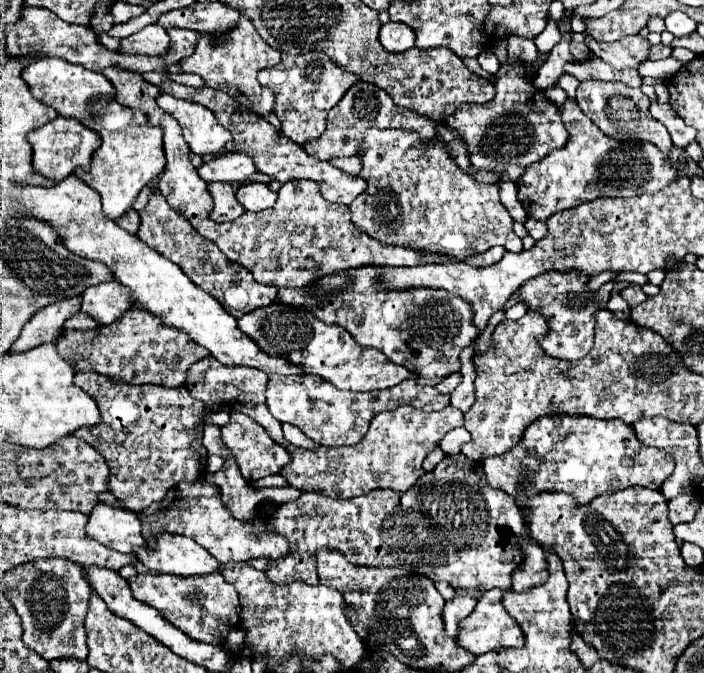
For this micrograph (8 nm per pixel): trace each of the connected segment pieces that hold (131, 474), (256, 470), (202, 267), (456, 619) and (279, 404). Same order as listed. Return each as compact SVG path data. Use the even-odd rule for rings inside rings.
M77 372L75 384L83 388L99 406L101 412L101 424L87 426L75 432L81 440L91 444L101 452L105 462L111 468L109 476L109 490L113 496L123 504L129 512L143 512L151 502L157 502L167 494L171 486L177 486L183 480L197 480L205 474L205 462L207 462L207 450L201 444L203 434L203 408L205 404L189 394L185 386L181 388L165 388L157 384L125 384L121 380L105 378L95 372Z
M243 412L231 414L231 420L229 420L229 424L225 424L221 428L221 434L223 434L223 442L233 452L233 456L237 460L237 466L239 466L239 470L241 470L241 474L243 474L243 478L247 482L255 482L259 478L265 478L265 476L271 476L271 474L279 474L279 470L289 462L287 450L283 446L275 444L269 438L269 434L265 434L265 428L259 426L255 420L251 420Z
M155 190L155 194L149 198L149 204L145 206L143 212L139 212L139 216L141 216L141 228L139 228L137 236L149 248L157 250L161 256L165 256L167 260L177 264L201 290L213 294L225 306L225 310L231 316L241 318L243 314L247 314L255 308L269 306L277 298L277 288L275 286L257 282L253 278L253 274L249 274L249 270L245 270L245 266L229 262L225 258L225 254L211 240L203 238L191 226L191 222L187 222L187 218L177 214L165 202L165 198L161 196L159 190Z
M457 594L451 602L445 604L443 622L445 622L445 630L451 638L457 638L461 620L467 618L473 612L475 604L477 604L477 598L471 596L471 594Z
M269 374L265 396L269 412L279 422L289 422L297 426L319 446L355 446L367 434L373 416L383 410L395 410L397 406L409 404L413 408L433 412L449 406L449 394L441 394L435 386L419 386L415 380L405 380L379 392L347 392L337 390L335 386L313 374L297 374L297 378Z

